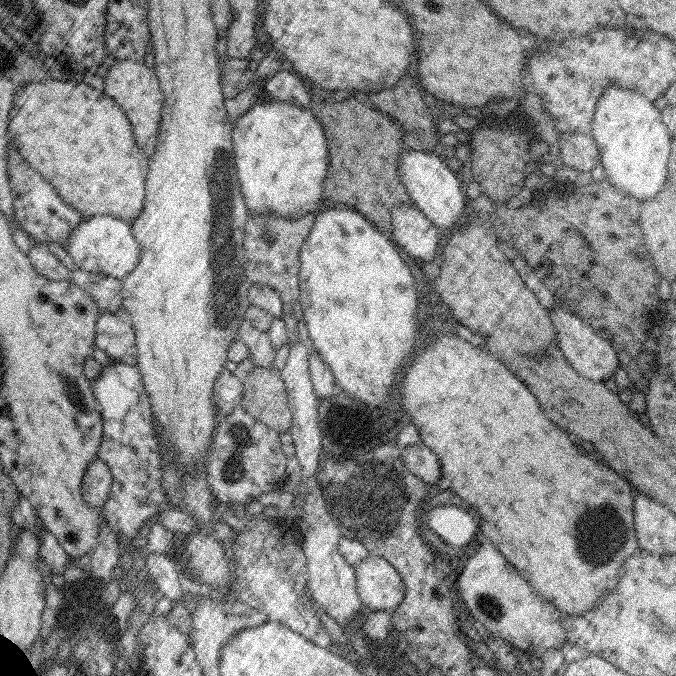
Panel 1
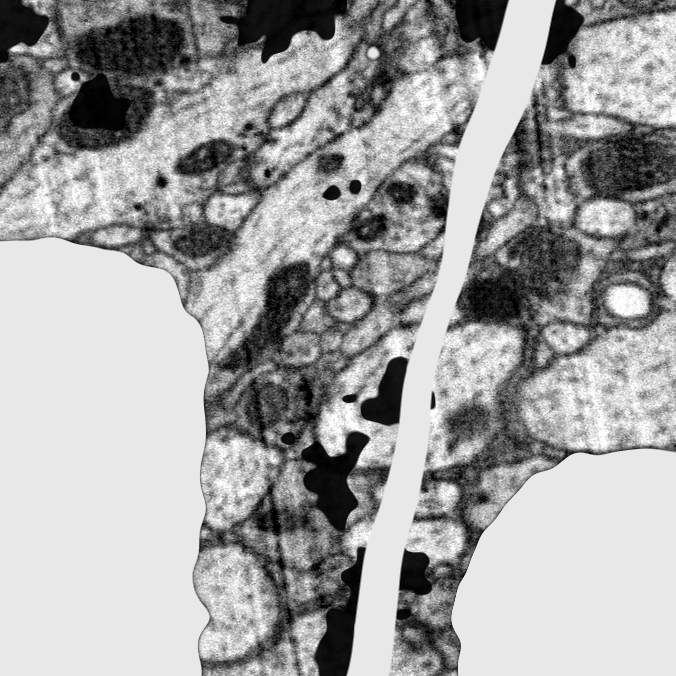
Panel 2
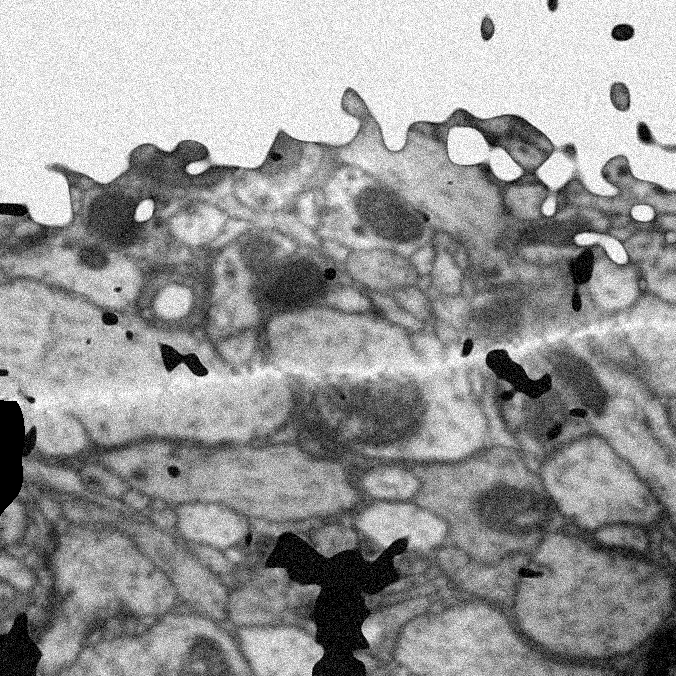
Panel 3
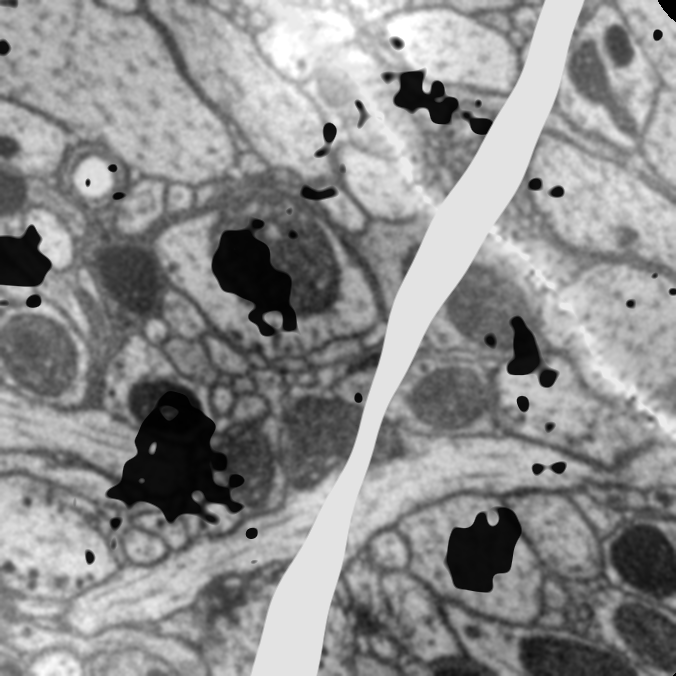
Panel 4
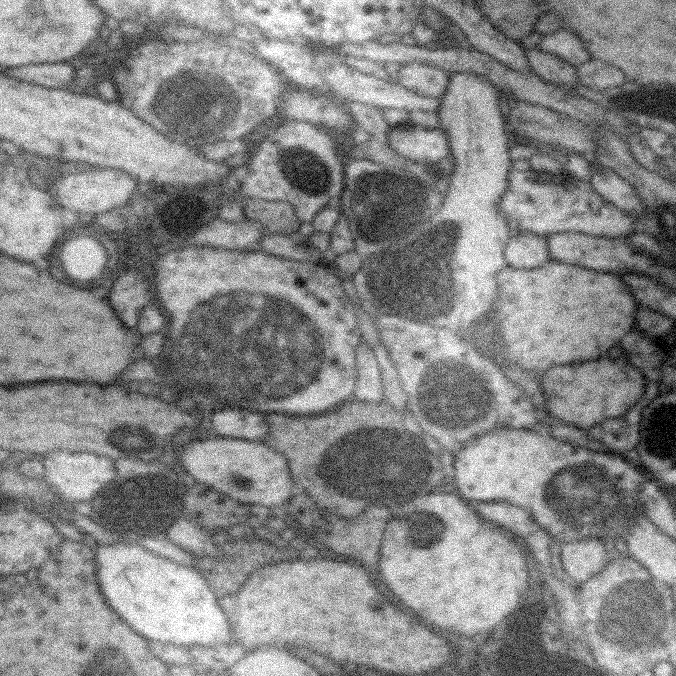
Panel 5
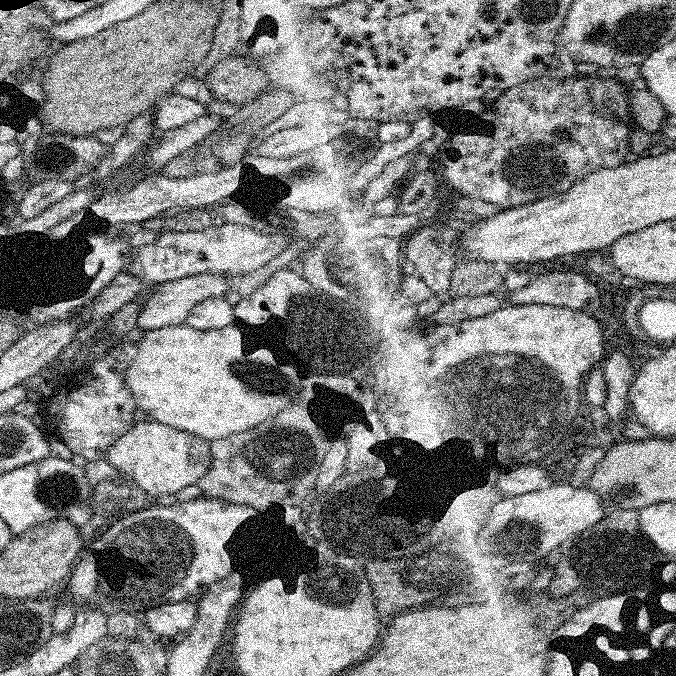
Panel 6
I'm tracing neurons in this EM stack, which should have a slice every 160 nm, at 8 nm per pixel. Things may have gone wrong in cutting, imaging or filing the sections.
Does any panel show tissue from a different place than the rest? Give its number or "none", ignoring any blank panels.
none

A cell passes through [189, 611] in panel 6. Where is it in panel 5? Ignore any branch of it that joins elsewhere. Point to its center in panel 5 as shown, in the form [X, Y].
[582, 559]

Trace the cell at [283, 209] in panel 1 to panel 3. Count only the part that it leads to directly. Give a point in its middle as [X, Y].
[594, 488]

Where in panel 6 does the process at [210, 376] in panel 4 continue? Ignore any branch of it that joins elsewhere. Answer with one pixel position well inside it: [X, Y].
[475, 279]

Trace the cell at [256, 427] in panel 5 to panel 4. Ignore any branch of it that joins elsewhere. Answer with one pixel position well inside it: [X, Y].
[342, 209]

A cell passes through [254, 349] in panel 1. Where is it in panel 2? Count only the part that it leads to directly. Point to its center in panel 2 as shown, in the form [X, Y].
[349, 307]

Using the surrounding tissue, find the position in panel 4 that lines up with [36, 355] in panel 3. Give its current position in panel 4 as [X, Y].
[57, 43]

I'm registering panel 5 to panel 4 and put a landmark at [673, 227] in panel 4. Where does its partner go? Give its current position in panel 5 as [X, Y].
[416, 656]

